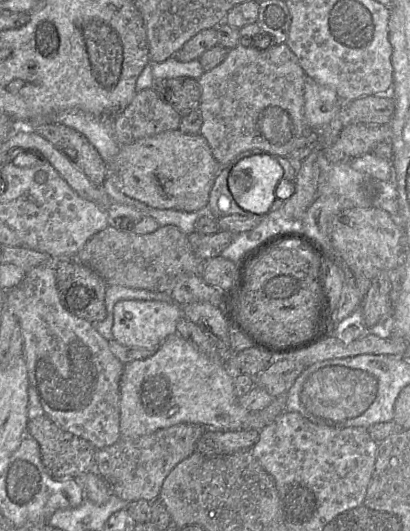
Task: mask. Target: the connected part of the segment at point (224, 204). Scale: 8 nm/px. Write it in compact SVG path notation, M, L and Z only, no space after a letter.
M254 149L242 152L237 155L229 164L222 167L218 173L215 182L211 188L209 201L206 208L208 208L214 216L222 217L231 214L241 214L247 213L242 209L234 200L229 188L228 188L228 176L233 168L233 166L242 158L250 156L255 153L263 153L262 150Z

